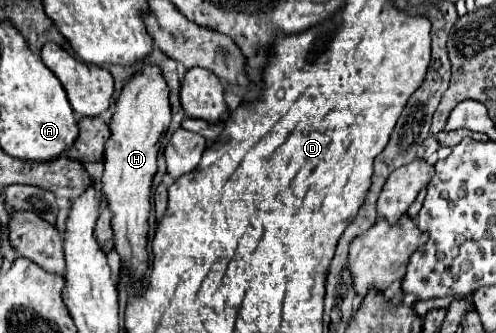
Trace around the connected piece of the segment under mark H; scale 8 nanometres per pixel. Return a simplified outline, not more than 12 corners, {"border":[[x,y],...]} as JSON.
{"border":[[143,65],[121,89],[103,195],[115,251],[141,279],[169,87]]}

